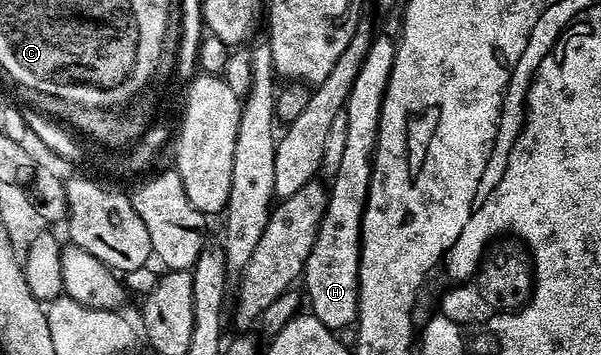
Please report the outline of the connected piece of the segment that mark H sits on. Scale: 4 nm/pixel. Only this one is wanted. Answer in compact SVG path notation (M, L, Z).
M374 34L373 43L367 49L367 57L363 57L363 65L355 76L355 85L351 85L351 93L343 110L345 144L341 147L337 176L333 179L333 188L330 186L327 191L325 212L315 237L315 245L311 245L311 253L307 253L303 295L308 310L334 333L341 333L344 327L352 328L357 322L361 222L371 185L373 153L377 150L377 128L381 126L383 97L391 69L395 65L397 45L398 40L394 36L392 39L389 35Z

